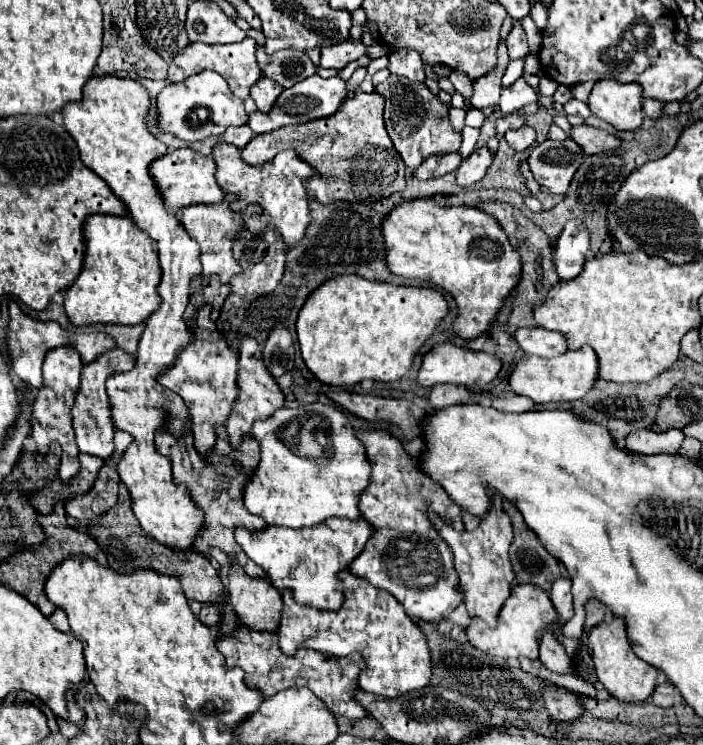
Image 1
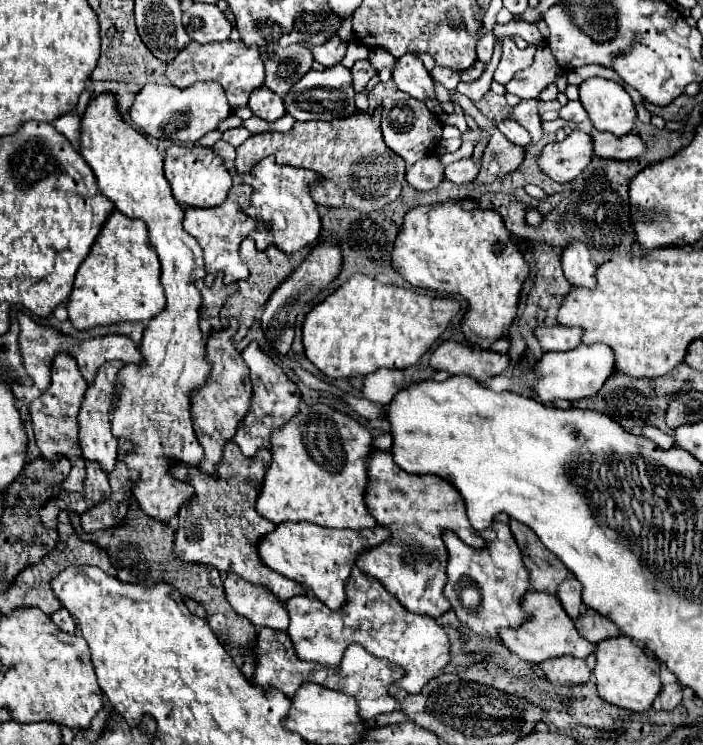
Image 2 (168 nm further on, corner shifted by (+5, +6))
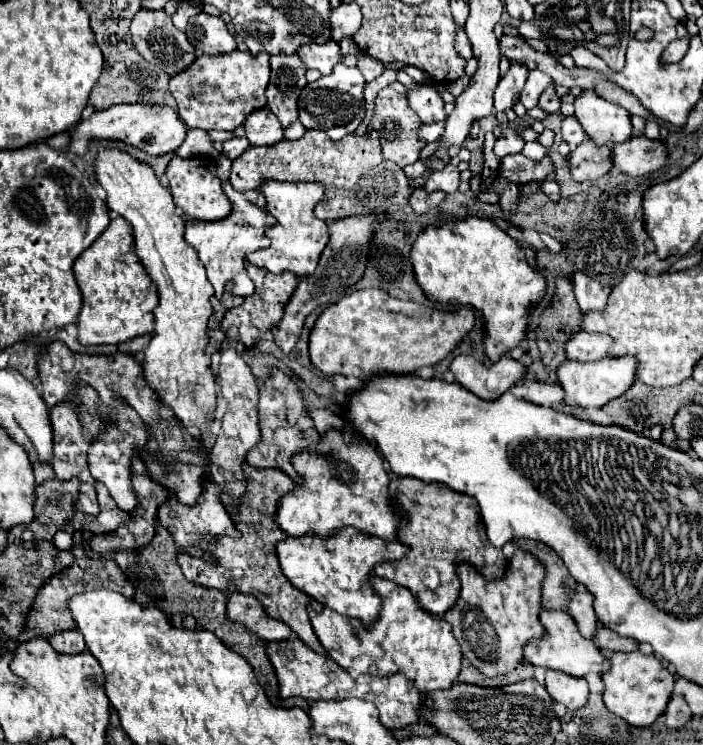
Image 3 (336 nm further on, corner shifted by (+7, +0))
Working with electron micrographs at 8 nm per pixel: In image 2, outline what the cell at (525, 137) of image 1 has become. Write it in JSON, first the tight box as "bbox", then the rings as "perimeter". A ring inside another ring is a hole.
{"bbox":[498,119,532,147],"perimeter":[[[502,119],[500,123],[498,123],[498,129],[500,129],[500,133],[508,139],[508,141],[512,141],[512,143],[516,143],[516,145],[522,145],[522,147],[526,147],[532,139],[530,139],[530,133],[524,129],[524,127],[520,127],[516,121],[512,121],[512,119]]]}

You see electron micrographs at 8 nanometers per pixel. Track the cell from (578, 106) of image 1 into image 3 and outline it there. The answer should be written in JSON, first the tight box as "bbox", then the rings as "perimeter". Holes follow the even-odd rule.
{"bbox":[562,117,586,145],"perimeter":[[[566,117],[562,121],[562,139],[568,145],[580,145],[586,139],[586,133],[584,133],[582,125],[576,121],[576,117]]]}

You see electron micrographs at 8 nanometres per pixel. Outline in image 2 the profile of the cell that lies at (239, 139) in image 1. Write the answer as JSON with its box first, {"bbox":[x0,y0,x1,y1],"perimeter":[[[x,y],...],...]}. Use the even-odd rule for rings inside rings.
{"bbox":[222,127,250,147],"perimeter":[[[234,127],[234,129],[228,129],[228,131],[224,131],[224,133],[222,133],[222,139],[224,139],[226,143],[234,145],[234,147],[242,145],[248,137],[250,137],[250,131],[248,131],[248,129],[244,129],[244,127]]]}

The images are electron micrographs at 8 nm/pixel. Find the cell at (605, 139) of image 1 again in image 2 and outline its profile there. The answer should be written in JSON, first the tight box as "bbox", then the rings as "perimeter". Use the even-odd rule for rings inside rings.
{"bbox":[590,129,644,159],"perimeter":[[[592,129],[590,133],[594,143],[594,155],[598,157],[610,157],[610,159],[634,159],[638,155],[644,155],[644,143],[636,133],[628,133],[622,137],[616,137],[612,133],[604,133],[598,129]]]}

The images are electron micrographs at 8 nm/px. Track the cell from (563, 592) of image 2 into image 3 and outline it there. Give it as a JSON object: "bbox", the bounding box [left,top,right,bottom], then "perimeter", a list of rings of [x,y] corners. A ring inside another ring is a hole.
{"bbox":[568,587,598,639],"perimeter":[[[580,587],[576,597],[572,597],[572,601],[570,601],[568,613],[576,621],[580,633],[588,639],[594,639],[596,627],[598,627],[598,617],[594,613],[594,595]]]}

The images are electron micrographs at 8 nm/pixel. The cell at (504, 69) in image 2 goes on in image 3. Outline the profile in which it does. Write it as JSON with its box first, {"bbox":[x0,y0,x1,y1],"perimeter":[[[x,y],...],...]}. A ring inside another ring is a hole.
{"bbox":[494,65,528,113],"perimeter":[[[512,65],[508,73],[500,79],[498,89],[494,93],[494,109],[500,113],[506,113],[514,107],[514,103],[520,99],[520,93],[524,89],[528,77],[528,69],[524,65]]]}

